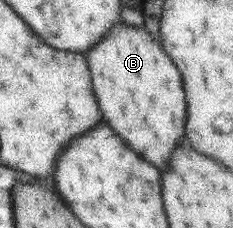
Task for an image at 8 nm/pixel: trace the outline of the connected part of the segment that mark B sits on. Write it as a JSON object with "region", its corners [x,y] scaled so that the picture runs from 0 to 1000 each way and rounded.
{"region":[[[524,88],[481,110],[455,136],[455,154],[421,189],[403,189],[361,246],[438,539],[464,548],[541,627],[541,645],[575,662],[592,689],[609,689],[618,706],[644,706],[644,724],[687,741],[687,754],[721,737],[712,706],[730,697],[730,671],[764,636],[773,601],[790,596],[790,531],[798,531],[798,447],[781,355],[747,272],[618,118],[558,118]]]}

